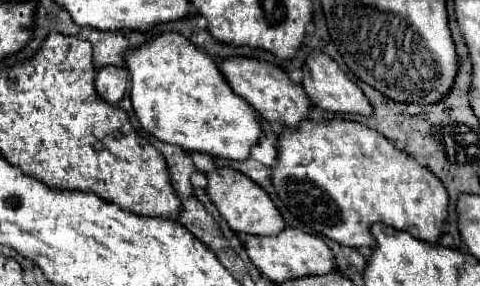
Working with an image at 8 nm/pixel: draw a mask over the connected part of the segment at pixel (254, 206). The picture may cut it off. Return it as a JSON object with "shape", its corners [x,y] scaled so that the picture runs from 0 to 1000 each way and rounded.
{"shape":[[[460,580],[427,615],[431,615],[431,657],[427,657],[431,685],[448,713],[452,741],[477,783],[481,804],[502,811],[502,818],[531,818],[531,825],[569,825],[590,804],[594,776],[581,734],[573,727],[573,713],[565,706],[565,692],[510,608],[477,580]]]}

